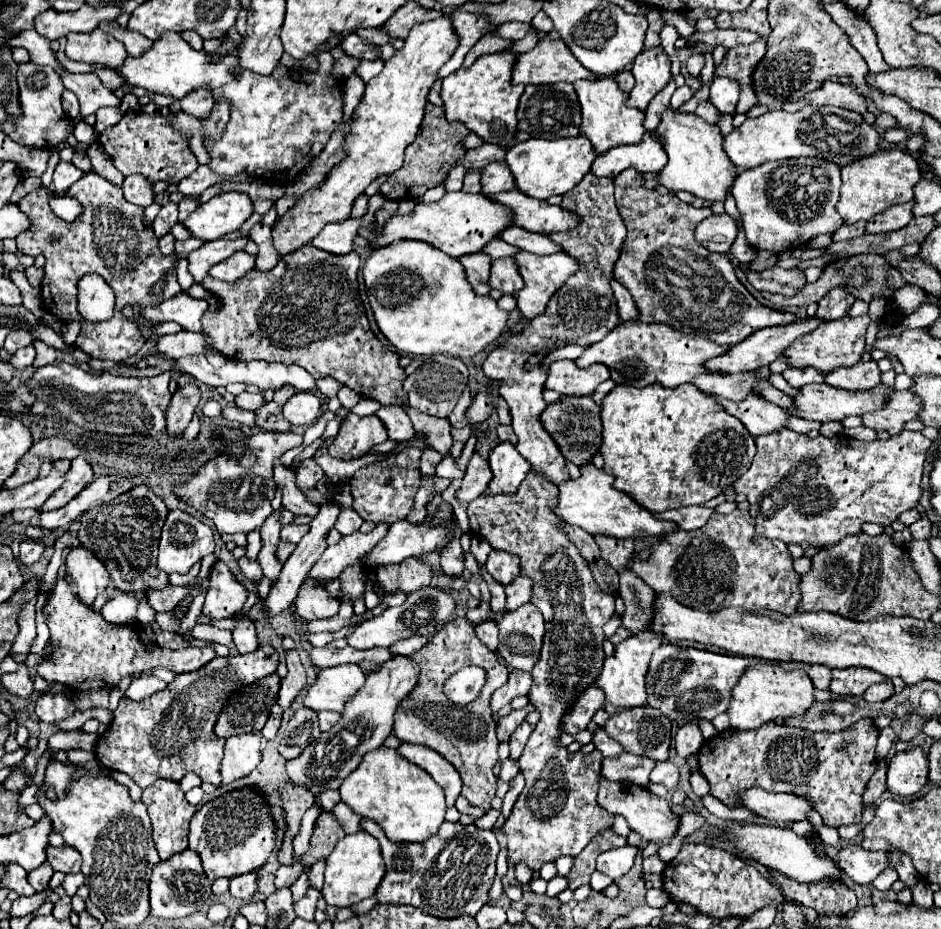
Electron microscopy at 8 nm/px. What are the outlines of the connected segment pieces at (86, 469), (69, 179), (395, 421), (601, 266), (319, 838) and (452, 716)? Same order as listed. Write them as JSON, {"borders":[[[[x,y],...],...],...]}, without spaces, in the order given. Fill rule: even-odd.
{"borders":[[[[77,457],[71,461],[71,469],[65,477],[65,483],[61,489],[57,489],[41,507],[41,511],[53,511],[53,509],[61,509],[65,507],[75,495],[79,495],[81,489],[85,489],[85,485],[93,479],[93,471],[91,465],[83,459]]],[[[59,161],[53,173],[53,183],[51,189],[55,191],[55,197],[65,197],[65,193],[69,191],[69,187],[79,181],[83,177],[83,171],[79,171],[75,165],[67,163],[67,161]]],[[[397,405],[381,407],[375,415],[383,421],[387,435],[393,441],[407,441],[407,439],[413,439],[417,435],[411,427],[411,421],[409,421],[409,415],[405,413],[405,409],[401,409]]],[[[585,175],[569,195],[563,195],[563,209],[575,213],[579,217],[579,225],[573,231],[561,231],[555,235],[549,235],[553,243],[557,243],[567,255],[577,259],[579,271],[571,275],[565,285],[555,291],[553,299],[549,299],[545,311],[523,327],[523,331],[509,335],[501,341],[497,349],[493,349],[487,359],[483,361],[483,373],[487,379],[499,383],[497,391],[507,401],[509,413],[511,413],[511,427],[515,435],[519,437],[517,451],[533,465],[537,473],[541,473],[551,483],[559,485],[561,481],[569,479],[569,473],[565,469],[565,457],[561,455],[557,443],[553,437],[545,431],[541,425],[541,411],[545,411],[547,403],[543,399],[543,383],[547,379],[547,373],[541,365],[533,365],[527,369],[529,357],[543,351],[549,355],[555,349],[561,349],[569,343],[577,345],[591,345],[603,339],[611,329],[619,325],[619,311],[617,301],[613,299],[613,289],[609,287],[613,277],[613,265],[619,259],[619,251],[625,239],[625,223],[619,215],[619,209],[615,205],[613,197],[613,179],[609,177],[595,177]]],[[[323,812],[315,822],[311,841],[309,841],[309,849],[301,855],[299,861],[305,867],[315,865],[319,859],[325,859],[329,855],[329,851],[333,851],[335,843],[343,837],[345,837],[345,831],[341,829],[334,814]]],[[[457,617],[455,621],[447,623],[441,631],[437,631],[429,643],[411,653],[409,659],[413,659],[417,665],[419,665],[419,681],[417,685],[413,687],[413,691],[399,703],[397,707],[397,713],[395,713],[395,723],[393,723],[393,735],[403,741],[403,743],[417,743],[417,745],[425,745],[437,753],[441,753],[461,775],[461,781],[463,781],[463,789],[461,789],[461,795],[475,807],[481,807],[485,811],[489,811],[489,803],[491,799],[495,797],[495,787],[497,787],[497,777],[491,773],[491,767],[497,763],[497,733],[495,733],[495,721],[491,717],[491,707],[489,707],[489,699],[491,699],[491,693],[495,689],[499,689],[501,685],[507,683],[507,667],[503,667],[495,655],[477,639],[475,635],[475,629],[473,625],[465,619],[465,617]],[[465,665],[477,665],[477,667],[483,667],[487,671],[487,681],[479,693],[479,697],[475,701],[471,701],[469,705],[455,705],[451,703],[445,695],[443,695],[443,683],[447,677],[451,677],[453,673],[457,673],[461,667]]]]}

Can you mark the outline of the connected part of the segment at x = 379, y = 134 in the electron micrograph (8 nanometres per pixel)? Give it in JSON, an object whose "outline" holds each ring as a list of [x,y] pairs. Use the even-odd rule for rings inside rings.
{"outline":[[[439,17],[435,21],[419,23],[409,31],[405,45],[385,61],[383,71],[365,85],[365,95],[355,107],[353,123],[345,135],[347,157],[339,161],[321,187],[305,193],[295,205],[275,221],[273,225],[273,247],[279,255],[301,249],[327,225],[349,219],[353,201],[365,193],[377,177],[397,171],[403,165],[403,151],[417,137],[427,93],[437,79],[437,71],[451,59],[459,39],[451,27],[451,17]]]}

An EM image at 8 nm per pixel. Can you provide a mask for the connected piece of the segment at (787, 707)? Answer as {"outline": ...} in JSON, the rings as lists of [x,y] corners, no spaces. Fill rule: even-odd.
{"outline":[[[749,665],[745,675],[733,687],[729,719],[733,729],[757,729],[771,719],[803,715],[813,703],[813,685],[803,669],[785,671],[779,665]]]}

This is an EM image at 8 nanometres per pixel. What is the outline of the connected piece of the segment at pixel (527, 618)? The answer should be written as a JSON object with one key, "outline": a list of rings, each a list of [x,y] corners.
{"outline":[[[525,603],[497,621],[499,653],[513,669],[531,671],[539,659],[545,621],[533,603]]]}

